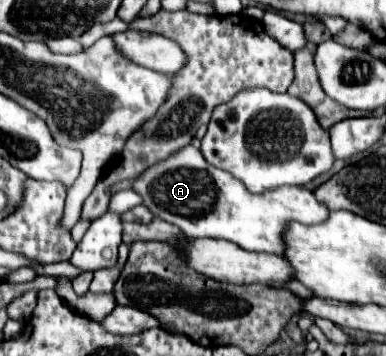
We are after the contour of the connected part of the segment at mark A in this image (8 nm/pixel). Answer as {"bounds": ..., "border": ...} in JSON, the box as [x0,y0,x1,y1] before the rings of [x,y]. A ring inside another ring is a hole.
{"bounds":[135,146,331,256],"border":[[[193,146],[183,148],[169,160],[143,172],[135,182],[135,192],[143,196],[143,204],[155,216],[179,226],[185,236],[223,238],[243,250],[269,252],[277,256],[285,254],[285,232],[291,222],[313,226],[325,222],[331,212],[309,188],[279,188],[265,196],[251,194],[241,180],[205,162],[201,150]]]}

